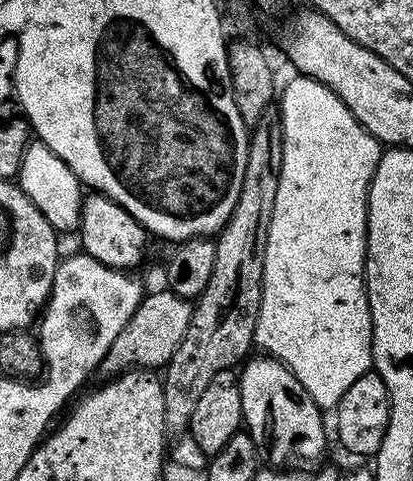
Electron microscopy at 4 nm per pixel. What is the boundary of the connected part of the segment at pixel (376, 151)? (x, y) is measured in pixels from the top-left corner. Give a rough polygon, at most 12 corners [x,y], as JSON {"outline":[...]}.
{"outline":[[315,78],[277,102],[254,345],[321,408],[372,369],[381,143]]}

